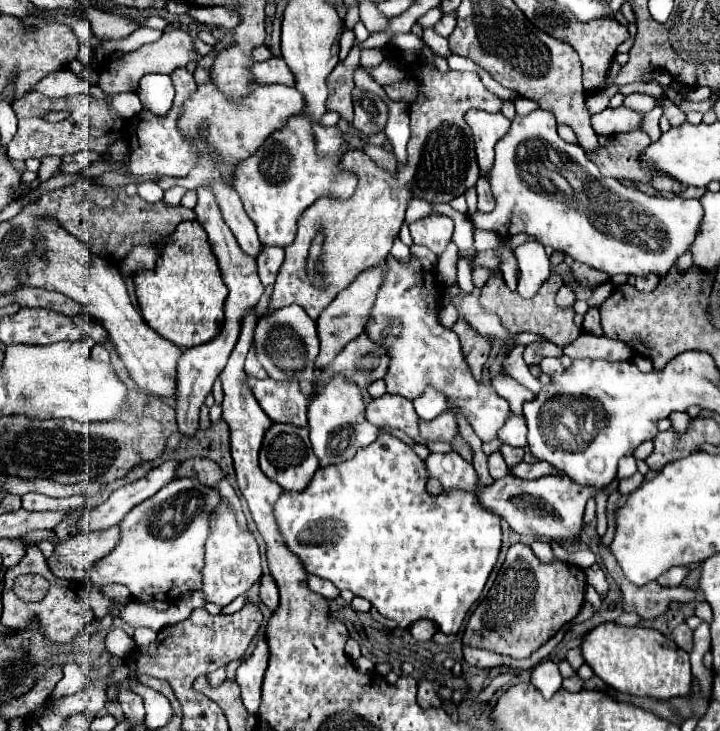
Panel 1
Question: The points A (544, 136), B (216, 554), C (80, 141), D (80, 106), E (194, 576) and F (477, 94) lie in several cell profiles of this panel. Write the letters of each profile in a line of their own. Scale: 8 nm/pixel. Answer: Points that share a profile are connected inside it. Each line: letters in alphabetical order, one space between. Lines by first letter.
A
B
C D
E
F

